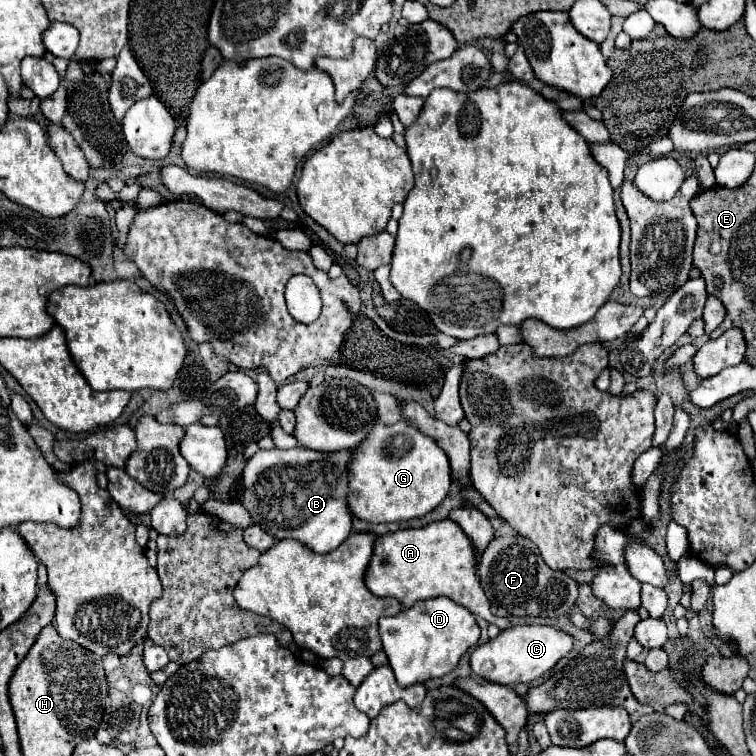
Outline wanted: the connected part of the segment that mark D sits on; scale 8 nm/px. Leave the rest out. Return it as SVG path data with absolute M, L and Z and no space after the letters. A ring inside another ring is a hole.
M446 597L414 603L394 617L382 617L378 625L384 651L400 687L444 677L458 665L460 657L468 649L476 647L480 639L480 629L474 615L466 607Z

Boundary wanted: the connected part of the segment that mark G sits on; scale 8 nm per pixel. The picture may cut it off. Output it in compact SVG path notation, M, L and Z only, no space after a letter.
M398 421L394 425L382 425L378 423L374 431L366 437L364 443L358 445L358 451L354 455L356 459L350 465L350 493L348 493L348 505L354 511L354 515L368 523L396 523L396 521L408 521L416 517L424 517L432 509L436 509L444 497L450 491L452 481L452 469L446 451L428 435L418 431L408 421Z

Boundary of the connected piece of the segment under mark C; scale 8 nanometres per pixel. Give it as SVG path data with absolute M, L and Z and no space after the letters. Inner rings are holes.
M520 625L504 629L496 639L480 645L470 655L470 667L478 677L486 681L514 687L516 683L530 683L548 673L560 659L570 655L574 637L546 625Z

